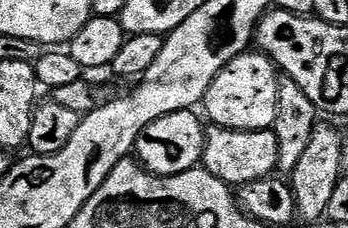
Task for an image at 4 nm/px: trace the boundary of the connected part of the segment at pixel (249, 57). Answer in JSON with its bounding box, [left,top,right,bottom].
[203,52,279,130]

